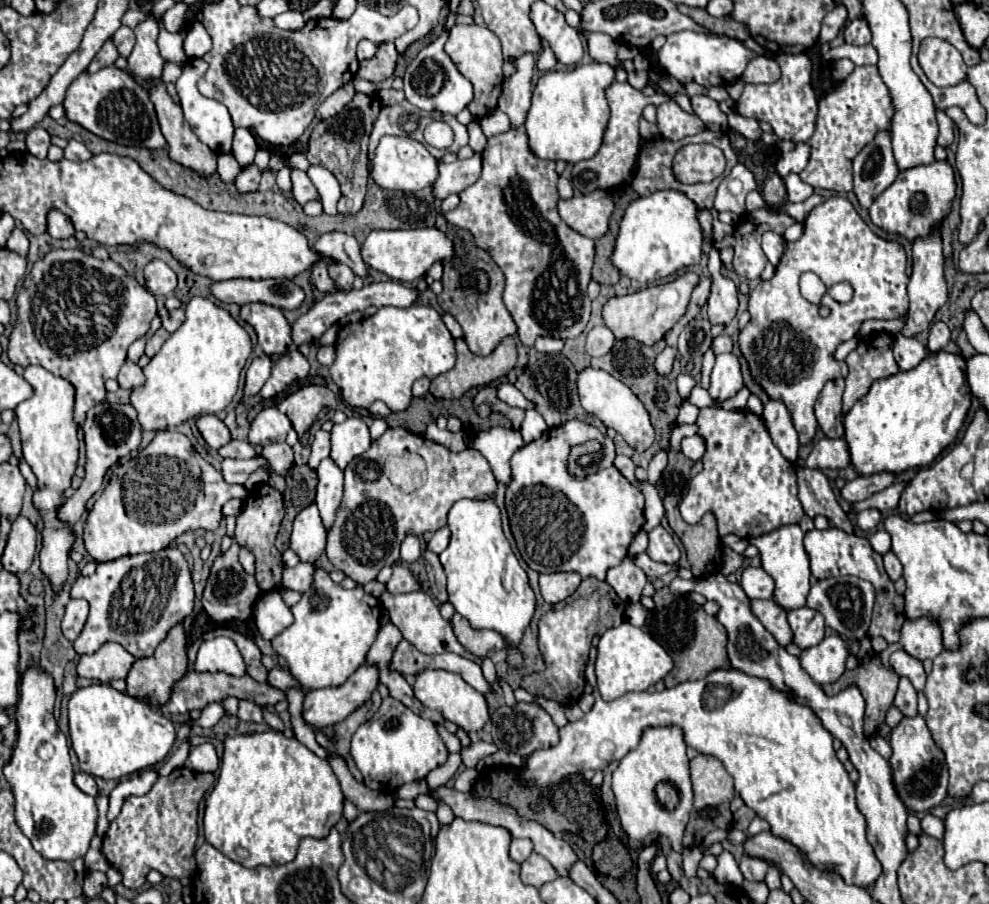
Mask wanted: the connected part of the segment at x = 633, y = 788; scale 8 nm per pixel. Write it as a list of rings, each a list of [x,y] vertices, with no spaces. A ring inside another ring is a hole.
[[[678,726],[644,728],[640,744],[630,750],[620,766],[612,774],[612,790],[616,796],[616,808],[624,832],[632,840],[644,840],[648,834],[662,834],[670,840],[672,850],[682,852],[682,834],[693,809],[694,794],[688,772],[688,756],[684,744],[684,732]],[[658,782],[672,782],[678,788],[680,802],[674,810],[666,810],[658,804],[654,788]]]

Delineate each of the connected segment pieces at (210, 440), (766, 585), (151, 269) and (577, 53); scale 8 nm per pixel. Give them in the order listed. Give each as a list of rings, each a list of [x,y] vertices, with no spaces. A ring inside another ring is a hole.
[[[204,414],[196,420],[196,426],[202,434],[202,438],[206,440],[206,444],[210,448],[220,448],[224,446],[224,442],[230,442],[230,430],[224,426],[224,422],[212,414]]]
[[[746,566],[742,570],[740,586],[748,594],[748,598],[752,598],[752,600],[770,598],[772,596],[772,590],[774,590],[772,578],[762,568],[752,568],[752,566]]]
[[[152,260],[146,266],[144,276],[146,276],[146,288],[152,294],[164,294],[164,296],[168,296],[168,294],[172,294],[176,290],[176,274],[162,260]]]
[[[536,2],[536,6],[532,6],[532,22],[538,34],[550,44],[560,64],[574,66],[582,60],[584,50],[580,34],[572,26],[568,26],[562,12],[548,6],[546,2]]]

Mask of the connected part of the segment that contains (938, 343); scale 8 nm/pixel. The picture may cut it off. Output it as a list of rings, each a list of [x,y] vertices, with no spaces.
[[[934,322],[928,336],[928,350],[940,352],[950,342],[950,328],[944,322]]]

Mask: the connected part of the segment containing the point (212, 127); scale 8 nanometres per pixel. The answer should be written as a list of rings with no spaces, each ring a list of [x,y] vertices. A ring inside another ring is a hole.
[[[188,58],[184,64],[182,64],[182,74],[180,78],[176,80],[176,92],[178,92],[178,98],[180,98],[180,106],[184,110],[184,120],[190,124],[192,132],[216,154],[226,154],[230,152],[230,146],[232,146],[232,136],[234,136],[234,126],[232,126],[232,118],[228,114],[228,108],[222,106],[220,102],[216,100],[210,100],[210,98],[204,98],[198,88],[196,88],[196,82],[202,78],[202,74],[208,70],[208,64],[202,60],[202,58]]]

